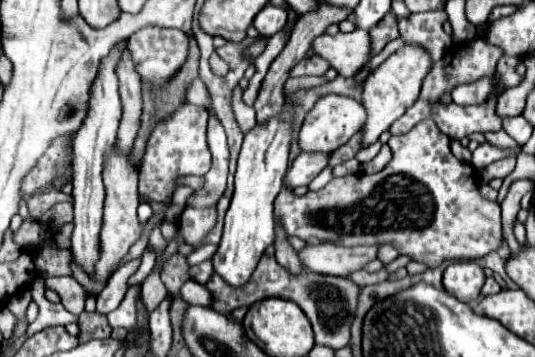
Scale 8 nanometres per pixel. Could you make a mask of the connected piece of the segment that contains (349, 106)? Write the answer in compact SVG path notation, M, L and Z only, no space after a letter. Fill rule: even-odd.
M327 94L317 100L313 110L305 116L301 132L299 132L299 146L305 152L333 152L339 146L343 146L355 132L363 128L367 120L367 112L361 106L361 102L349 98L349 96L339 96L339 94Z

